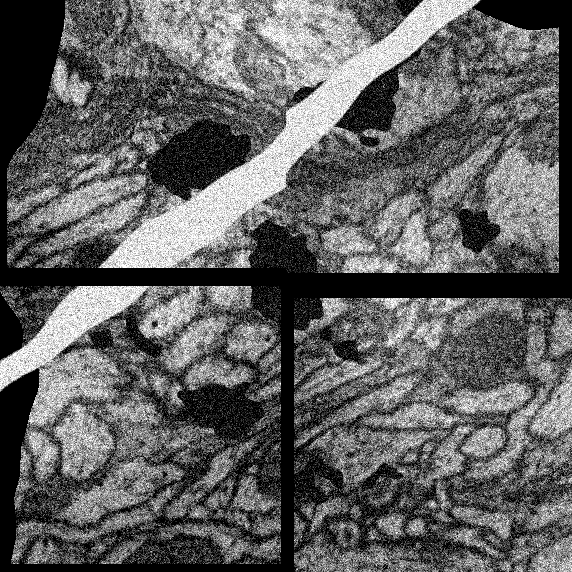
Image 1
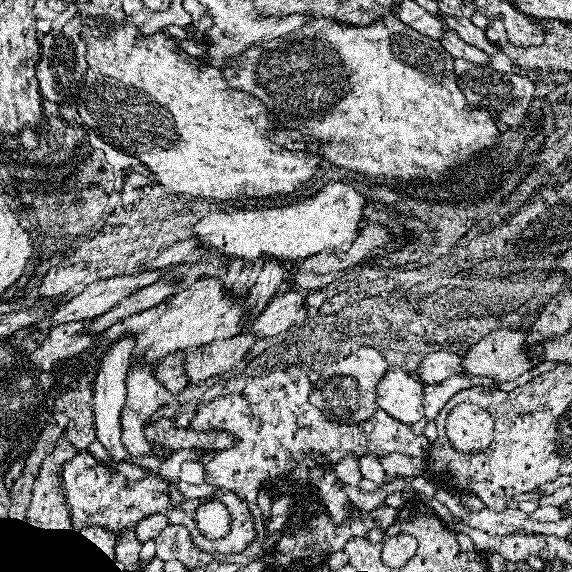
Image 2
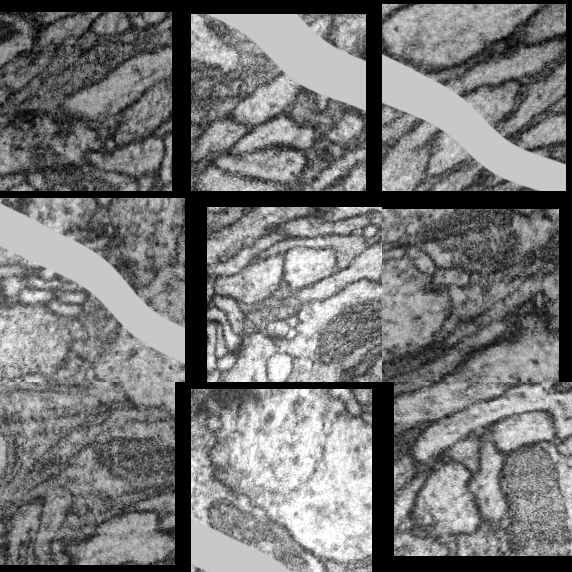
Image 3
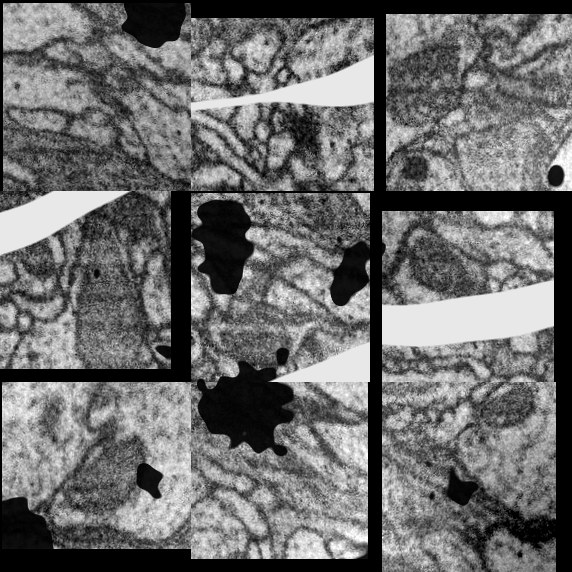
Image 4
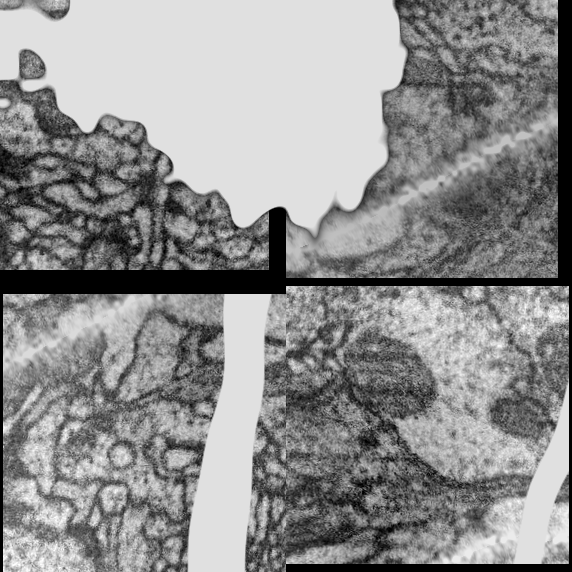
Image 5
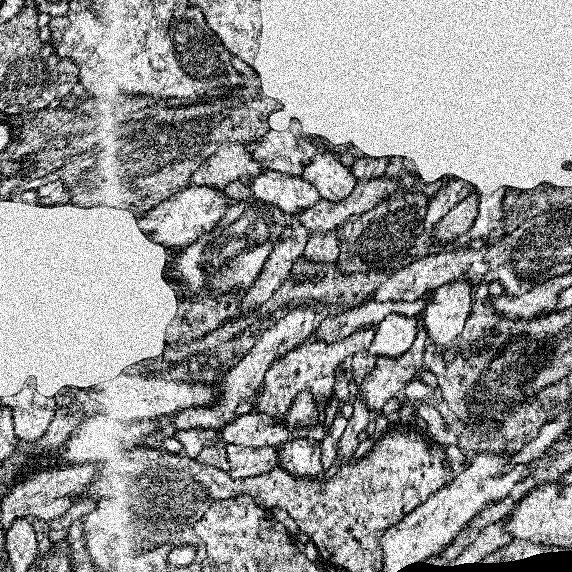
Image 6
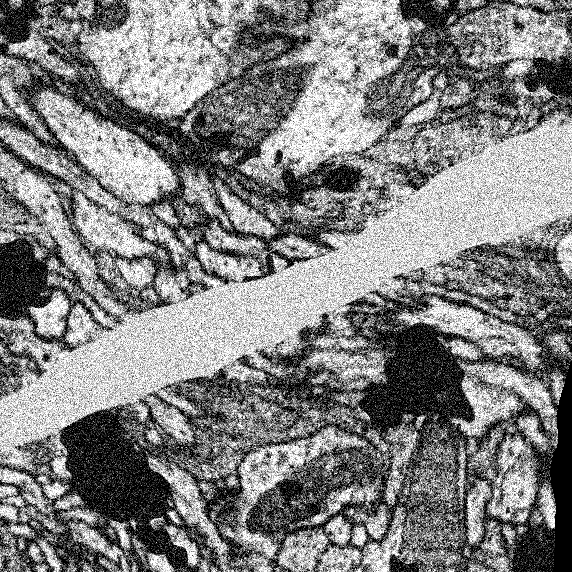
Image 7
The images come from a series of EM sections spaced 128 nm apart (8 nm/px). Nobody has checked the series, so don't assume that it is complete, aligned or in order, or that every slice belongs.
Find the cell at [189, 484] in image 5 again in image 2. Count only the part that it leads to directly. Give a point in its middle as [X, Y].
[279, 434]

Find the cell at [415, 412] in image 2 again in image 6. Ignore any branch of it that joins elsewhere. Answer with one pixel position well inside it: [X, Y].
[446, 315]

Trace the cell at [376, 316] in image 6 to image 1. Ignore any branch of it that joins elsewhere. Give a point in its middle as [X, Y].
[418, 415]

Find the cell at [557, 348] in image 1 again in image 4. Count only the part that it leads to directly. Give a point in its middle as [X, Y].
[15, 80]

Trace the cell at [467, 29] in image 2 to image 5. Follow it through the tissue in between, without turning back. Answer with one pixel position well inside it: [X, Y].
[492, 64]

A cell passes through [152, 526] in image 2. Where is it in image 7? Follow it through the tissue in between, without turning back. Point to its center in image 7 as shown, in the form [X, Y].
[337, 529]

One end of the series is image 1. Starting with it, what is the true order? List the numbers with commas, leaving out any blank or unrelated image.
1, 6, 3, 7, 4, 5, 2

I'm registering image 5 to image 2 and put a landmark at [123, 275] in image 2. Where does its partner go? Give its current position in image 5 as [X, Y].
[385, 545]

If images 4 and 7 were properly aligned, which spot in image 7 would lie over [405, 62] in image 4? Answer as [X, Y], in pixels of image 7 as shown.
[370, 77]

